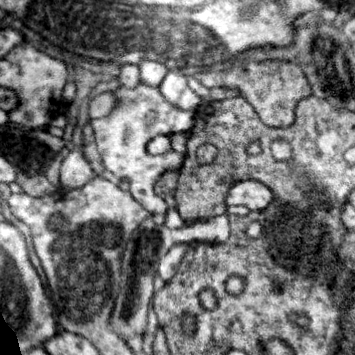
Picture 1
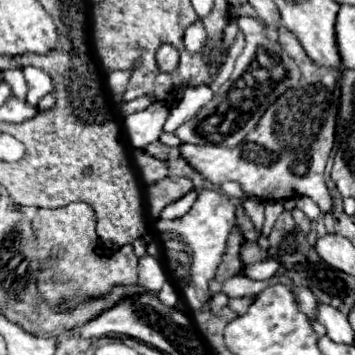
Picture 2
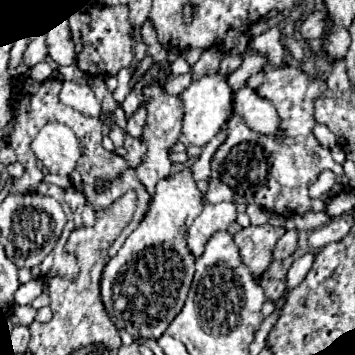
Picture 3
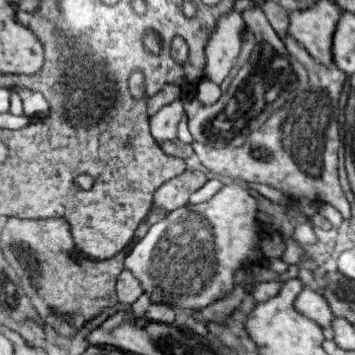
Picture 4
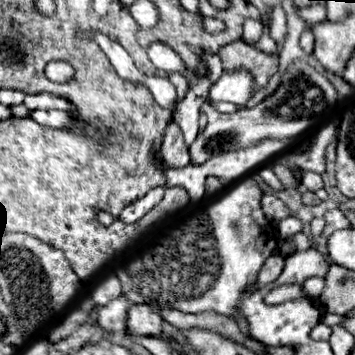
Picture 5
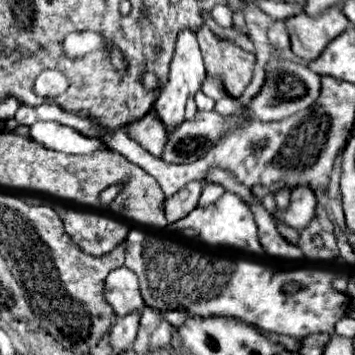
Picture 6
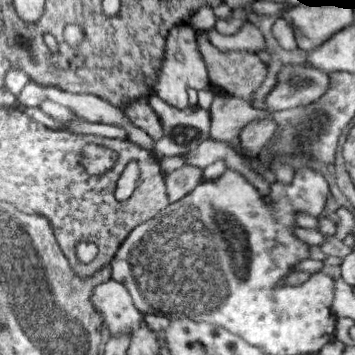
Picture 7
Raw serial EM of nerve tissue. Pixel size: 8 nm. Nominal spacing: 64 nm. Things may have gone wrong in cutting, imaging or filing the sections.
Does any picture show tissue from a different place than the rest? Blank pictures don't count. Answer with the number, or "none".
3

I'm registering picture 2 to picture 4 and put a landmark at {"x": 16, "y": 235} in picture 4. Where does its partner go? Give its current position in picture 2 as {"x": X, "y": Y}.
{"x": 41, "y": 226}

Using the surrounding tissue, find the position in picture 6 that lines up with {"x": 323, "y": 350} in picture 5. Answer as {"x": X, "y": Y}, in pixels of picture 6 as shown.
{"x": 346, "y": 341}

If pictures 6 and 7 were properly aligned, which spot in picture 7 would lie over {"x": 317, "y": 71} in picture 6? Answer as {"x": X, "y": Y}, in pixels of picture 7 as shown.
{"x": 322, "y": 62}

